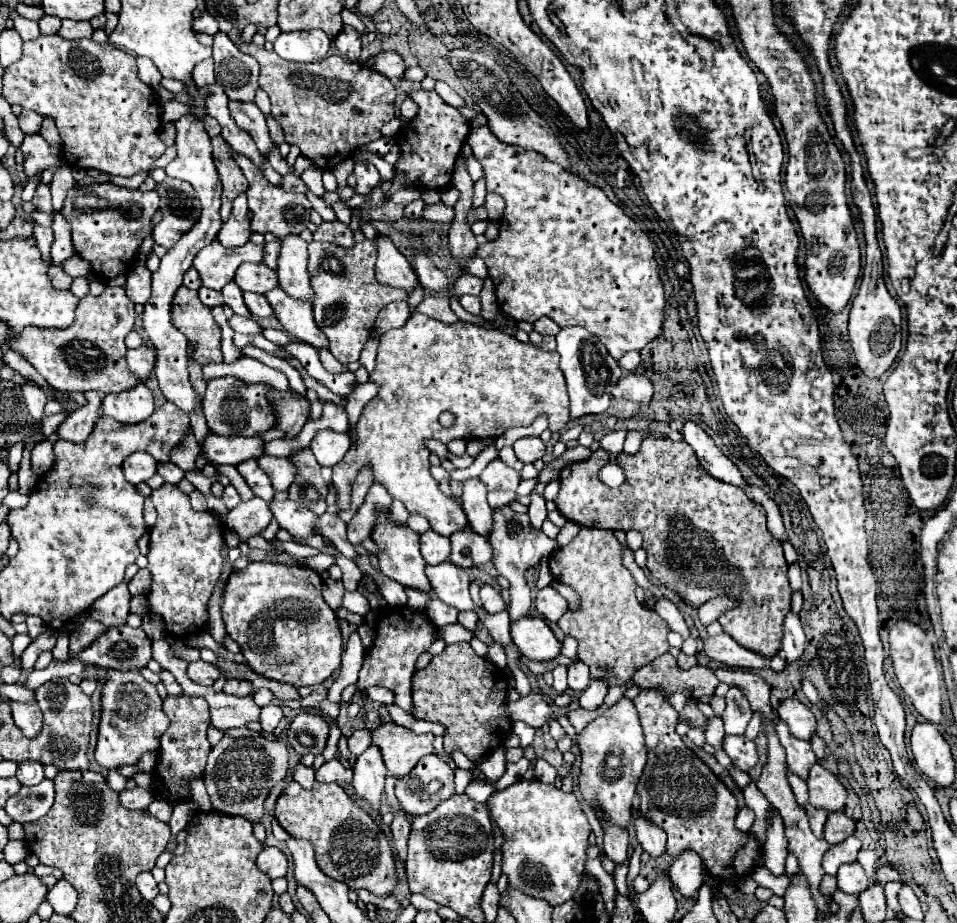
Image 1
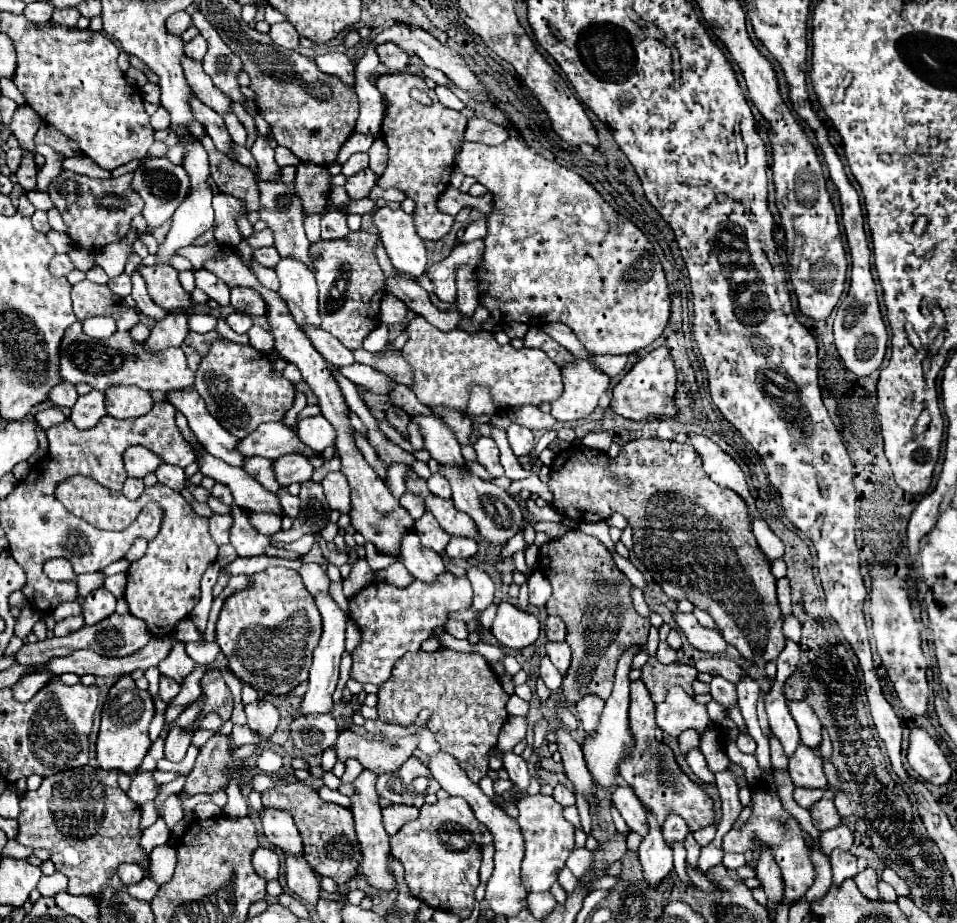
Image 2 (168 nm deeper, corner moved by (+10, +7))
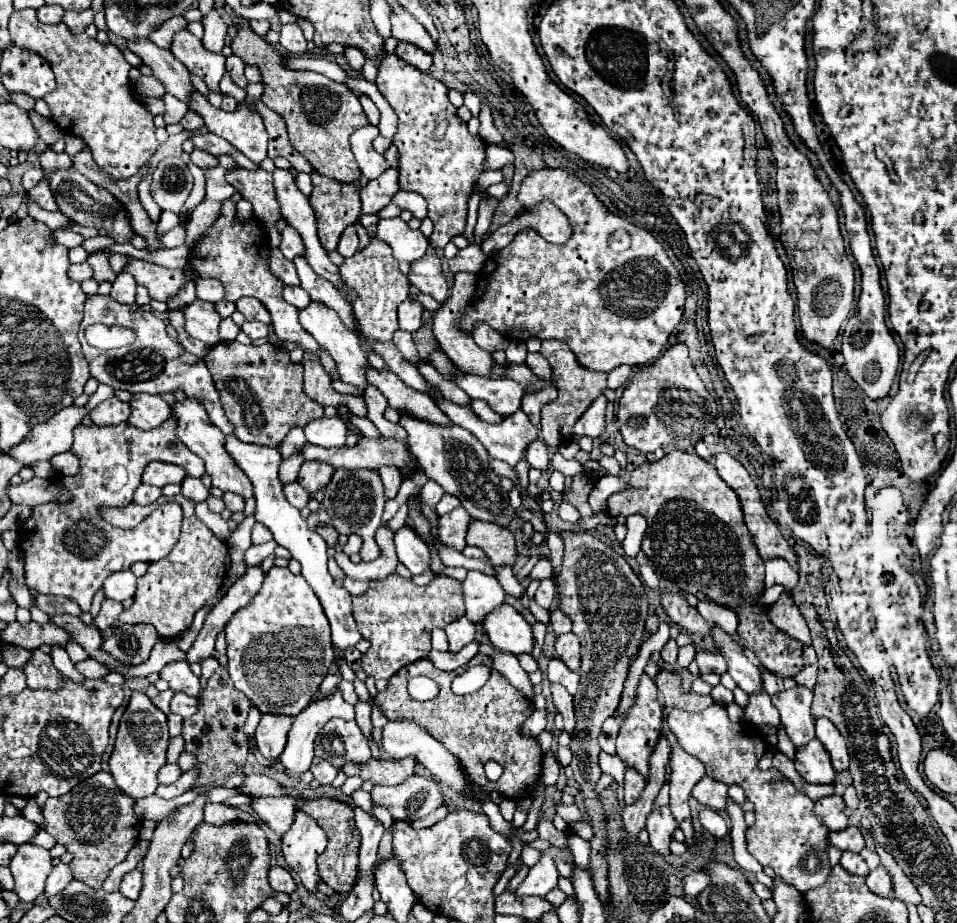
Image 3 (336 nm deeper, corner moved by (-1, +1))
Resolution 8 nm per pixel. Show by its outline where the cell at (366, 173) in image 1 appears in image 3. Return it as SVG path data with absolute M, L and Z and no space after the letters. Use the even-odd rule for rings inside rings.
M387 169L381 177L369 181L361 189L361 203L363 203L363 213L377 215L383 207L391 203L391 197L399 191L399 173L397 169Z

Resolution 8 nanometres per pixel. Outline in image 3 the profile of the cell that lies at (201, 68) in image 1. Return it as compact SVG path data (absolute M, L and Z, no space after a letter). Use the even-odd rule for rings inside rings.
M213 9L209 15L203 17L203 27L205 27L205 35L203 35L203 45L209 51L221 53L223 45L225 45L225 37L227 37L227 25L223 23L223 19L219 17L219 13Z

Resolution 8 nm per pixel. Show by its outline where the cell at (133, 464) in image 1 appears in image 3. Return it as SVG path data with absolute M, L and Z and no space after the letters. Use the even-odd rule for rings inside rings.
M149 463L149 467L143 473L143 483L147 485L155 485L155 487L165 487L169 483L181 485L183 479L187 477L187 473L177 467L177 465L169 465L169 463Z

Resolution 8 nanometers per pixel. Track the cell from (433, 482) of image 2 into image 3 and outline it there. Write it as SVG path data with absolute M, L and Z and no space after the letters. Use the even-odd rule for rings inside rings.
M443 495L443 499L437 503L437 513L439 515L445 515L445 513L449 513L449 511L453 511L453 509L457 509L461 503L459 503L459 499L457 497L453 497L453 495Z

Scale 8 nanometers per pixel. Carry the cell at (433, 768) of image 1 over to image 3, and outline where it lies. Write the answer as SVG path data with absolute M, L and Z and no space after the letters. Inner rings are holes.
M411 775L395 787L373 787L371 803L385 807L397 821L415 821L441 807L441 791L435 781Z

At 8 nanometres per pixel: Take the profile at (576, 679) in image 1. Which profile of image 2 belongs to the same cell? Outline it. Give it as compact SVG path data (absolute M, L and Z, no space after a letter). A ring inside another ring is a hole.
M548 641L546 643L546 653L552 659L552 663L558 667L558 671L562 675L566 675L566 669L570 667L570 657L572 657L570 647L566 643L550 643Z

